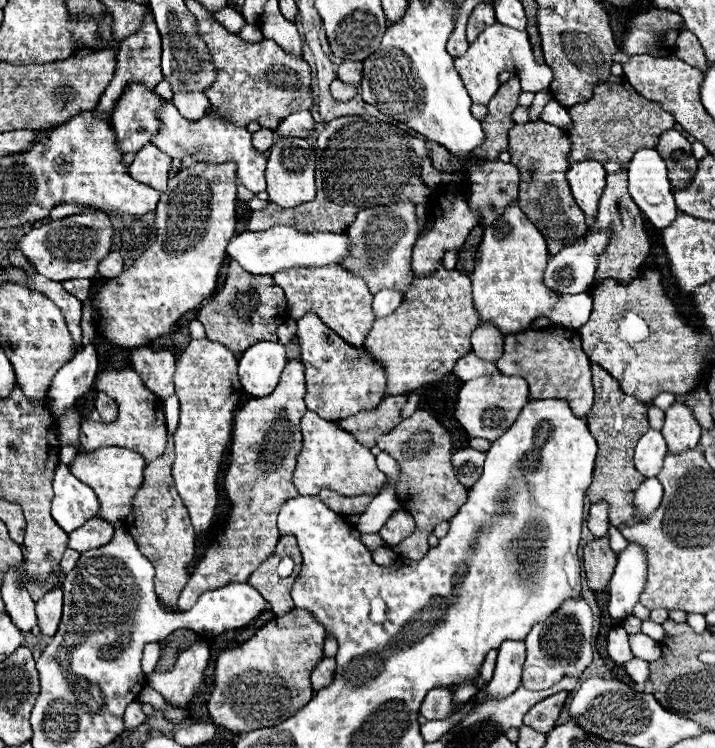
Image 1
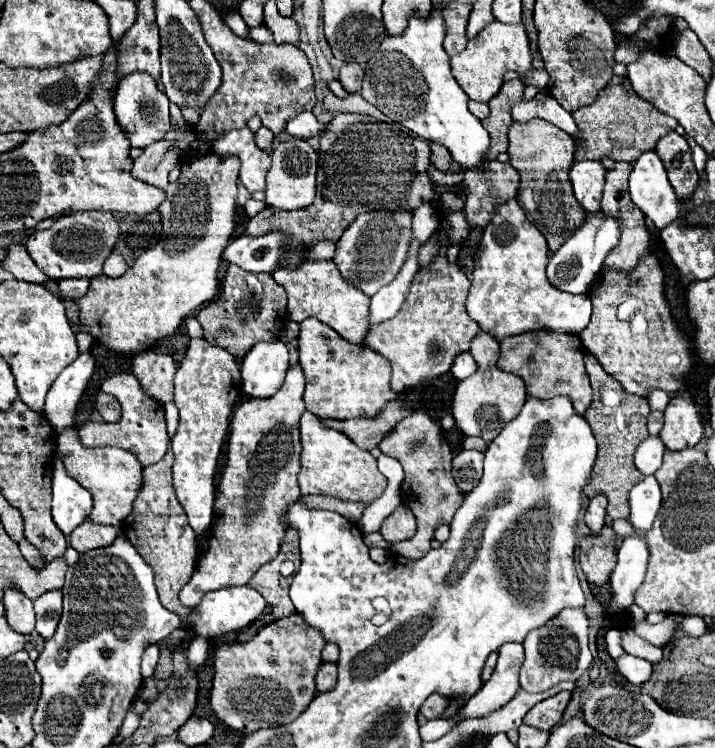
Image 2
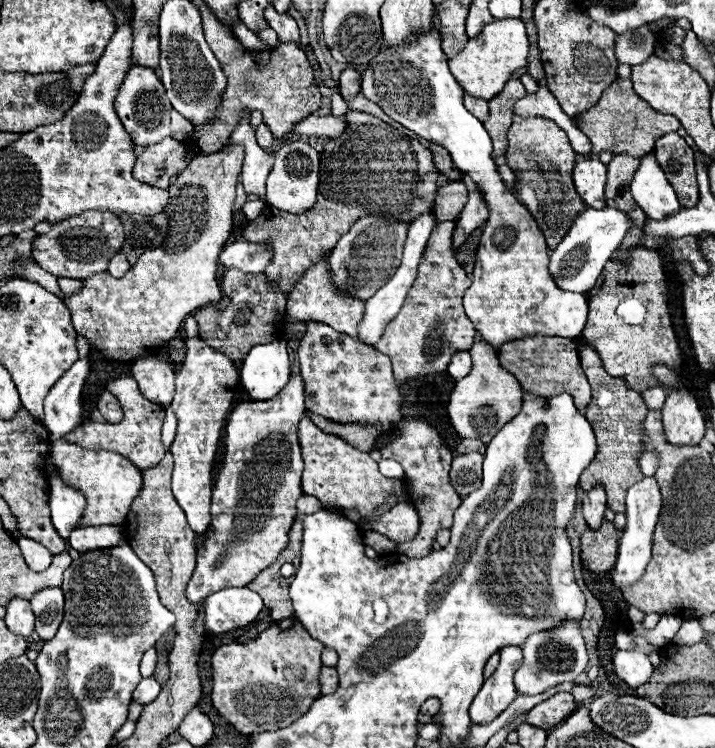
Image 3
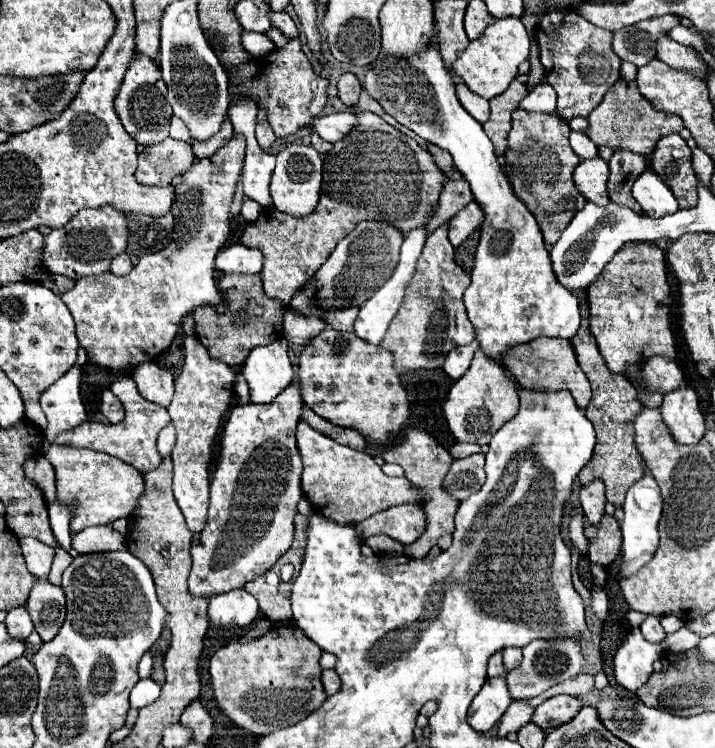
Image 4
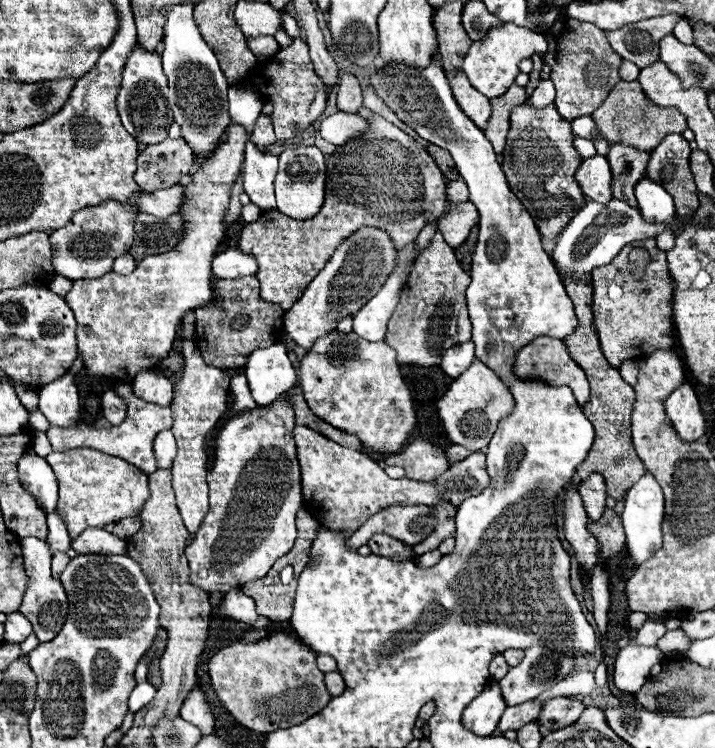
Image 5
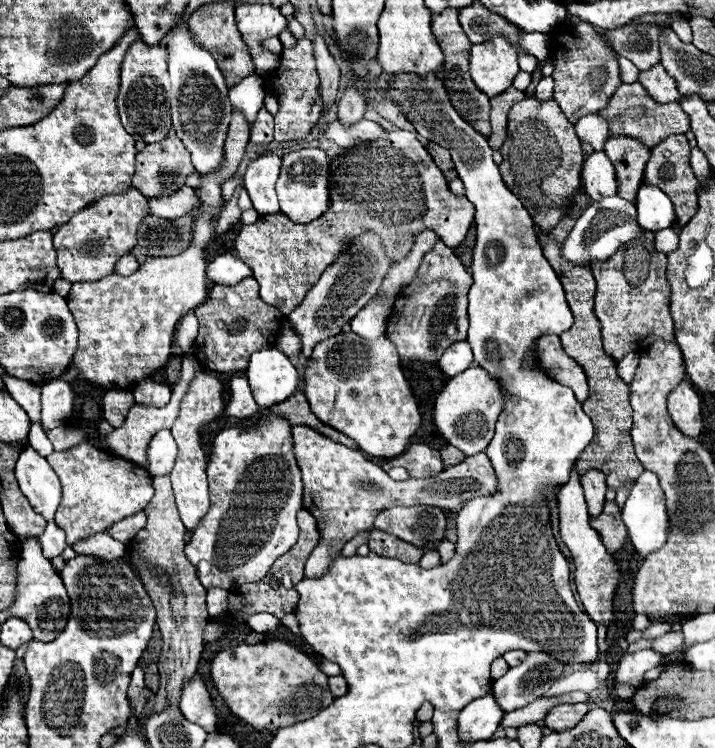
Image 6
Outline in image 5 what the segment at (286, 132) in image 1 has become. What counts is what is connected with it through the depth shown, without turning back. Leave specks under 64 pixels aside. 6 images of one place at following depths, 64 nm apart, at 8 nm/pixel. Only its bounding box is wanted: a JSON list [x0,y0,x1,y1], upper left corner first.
[320,112,368,146]

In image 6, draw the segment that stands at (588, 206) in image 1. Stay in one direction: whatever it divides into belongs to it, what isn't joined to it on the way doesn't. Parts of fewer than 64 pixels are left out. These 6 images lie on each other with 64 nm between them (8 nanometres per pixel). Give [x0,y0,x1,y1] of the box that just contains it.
[582,152,618,200]

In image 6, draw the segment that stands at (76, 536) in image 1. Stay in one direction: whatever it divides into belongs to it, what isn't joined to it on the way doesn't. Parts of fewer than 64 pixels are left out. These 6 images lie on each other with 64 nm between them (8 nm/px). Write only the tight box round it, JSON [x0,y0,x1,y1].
[72,532,126,560]

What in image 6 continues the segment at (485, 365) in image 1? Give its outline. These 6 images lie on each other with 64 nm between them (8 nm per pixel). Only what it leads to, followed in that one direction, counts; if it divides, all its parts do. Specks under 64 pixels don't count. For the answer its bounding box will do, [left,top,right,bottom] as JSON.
[438,340,472,376]

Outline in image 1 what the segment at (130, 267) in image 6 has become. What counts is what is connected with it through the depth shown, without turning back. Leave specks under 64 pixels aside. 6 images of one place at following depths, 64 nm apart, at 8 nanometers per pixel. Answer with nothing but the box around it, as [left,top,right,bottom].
[98,252,124,278]

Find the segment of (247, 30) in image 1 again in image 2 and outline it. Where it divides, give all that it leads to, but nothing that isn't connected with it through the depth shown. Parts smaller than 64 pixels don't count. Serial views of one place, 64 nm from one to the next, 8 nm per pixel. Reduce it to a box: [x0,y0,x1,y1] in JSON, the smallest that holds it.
[250,26,274,44]

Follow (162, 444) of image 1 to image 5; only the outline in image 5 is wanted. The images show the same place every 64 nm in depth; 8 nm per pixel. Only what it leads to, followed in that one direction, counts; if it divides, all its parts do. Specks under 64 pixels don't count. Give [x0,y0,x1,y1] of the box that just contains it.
[46,384,174,474]

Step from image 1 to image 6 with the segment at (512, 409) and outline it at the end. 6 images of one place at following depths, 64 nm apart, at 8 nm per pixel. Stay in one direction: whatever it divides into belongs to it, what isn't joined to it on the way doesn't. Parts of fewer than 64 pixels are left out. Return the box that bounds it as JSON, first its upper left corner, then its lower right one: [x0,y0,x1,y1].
[434,364,502,456]

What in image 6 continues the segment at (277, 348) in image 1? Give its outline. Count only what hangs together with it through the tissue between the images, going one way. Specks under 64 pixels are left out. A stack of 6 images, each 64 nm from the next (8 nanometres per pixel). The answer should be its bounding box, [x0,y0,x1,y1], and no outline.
[246,348,298,408]

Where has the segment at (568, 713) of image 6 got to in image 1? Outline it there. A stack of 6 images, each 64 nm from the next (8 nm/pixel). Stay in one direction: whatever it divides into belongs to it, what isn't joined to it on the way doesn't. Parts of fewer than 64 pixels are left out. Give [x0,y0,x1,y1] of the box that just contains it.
[524,690,568,732]

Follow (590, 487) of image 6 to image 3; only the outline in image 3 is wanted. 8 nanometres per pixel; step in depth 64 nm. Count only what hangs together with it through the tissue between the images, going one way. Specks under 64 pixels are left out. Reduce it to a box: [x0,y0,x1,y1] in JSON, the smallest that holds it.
[582,484,606,528]

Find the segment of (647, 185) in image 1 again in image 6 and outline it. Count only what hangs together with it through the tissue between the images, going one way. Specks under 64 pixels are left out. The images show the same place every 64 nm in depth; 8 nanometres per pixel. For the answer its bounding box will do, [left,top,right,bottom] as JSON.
[636,184,676,232]

